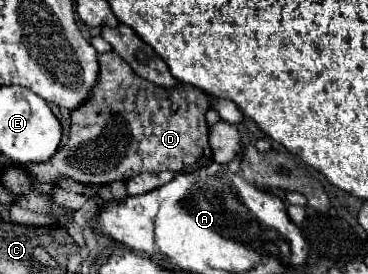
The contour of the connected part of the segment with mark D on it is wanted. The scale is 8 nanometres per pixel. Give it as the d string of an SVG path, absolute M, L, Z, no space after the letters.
M115 51L101 53L99 61L99 81L91 99L71 113L69 143L49 163L25 165L35 181L51 183L61 177L85 185L109 185L145 171L191 173L211 163L205 121L209 97L199 87L181 83L175 89L161 89L143 77L137 85L137 73Z

